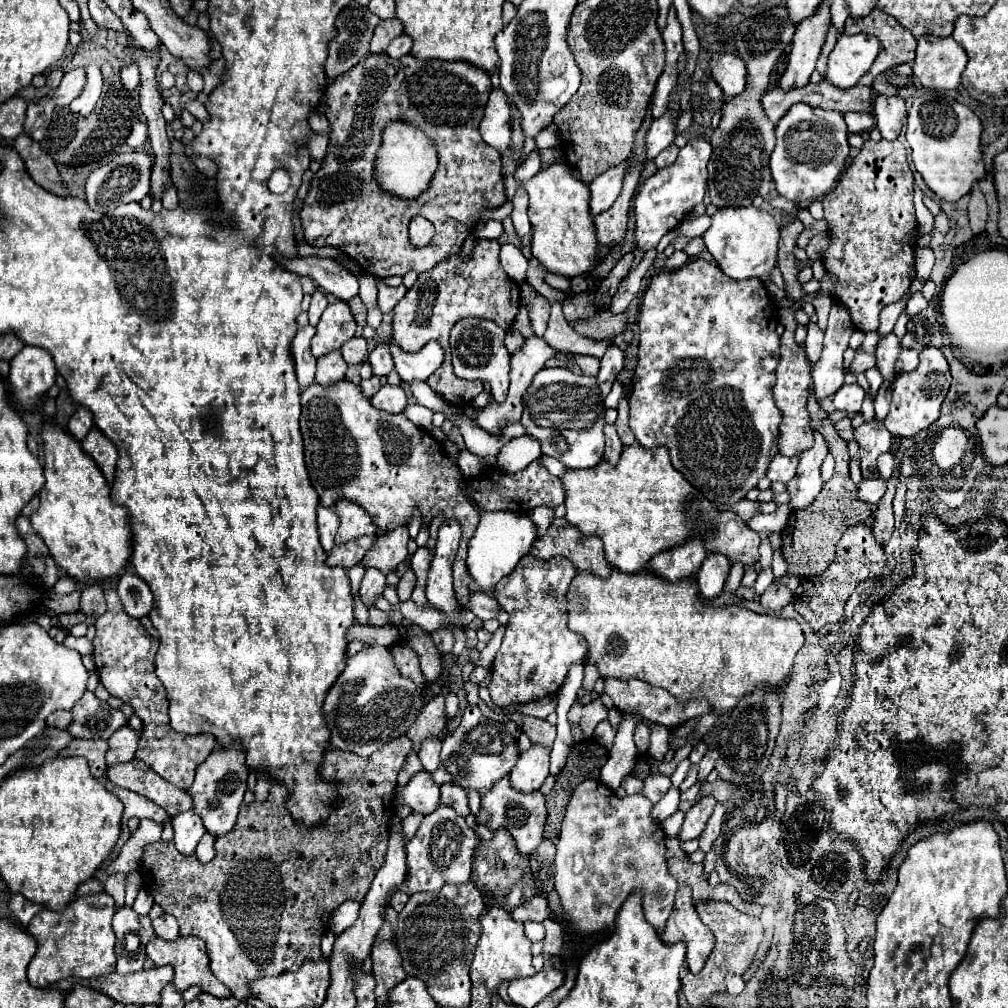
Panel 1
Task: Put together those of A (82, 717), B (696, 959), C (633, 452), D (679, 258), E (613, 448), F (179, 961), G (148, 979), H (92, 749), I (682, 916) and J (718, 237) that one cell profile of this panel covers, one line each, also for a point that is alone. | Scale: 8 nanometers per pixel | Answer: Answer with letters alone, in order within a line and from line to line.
A
B I
C
D
E
F
G
H
J

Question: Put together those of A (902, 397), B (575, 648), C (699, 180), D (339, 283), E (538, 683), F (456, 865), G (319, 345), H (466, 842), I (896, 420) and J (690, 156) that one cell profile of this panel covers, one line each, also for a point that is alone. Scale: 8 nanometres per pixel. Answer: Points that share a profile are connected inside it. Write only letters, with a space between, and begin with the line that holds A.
A I
B E
C J
D
F H
G

